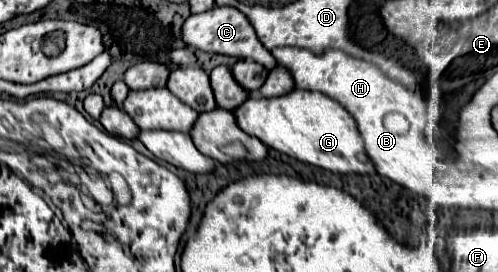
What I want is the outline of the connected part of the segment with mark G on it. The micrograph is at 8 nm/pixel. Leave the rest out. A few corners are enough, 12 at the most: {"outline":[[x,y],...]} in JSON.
{"outline":[[250,96],[236,124],[300,162],[372,174],[332,98]]}

